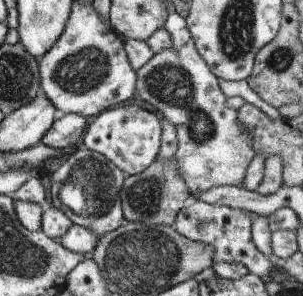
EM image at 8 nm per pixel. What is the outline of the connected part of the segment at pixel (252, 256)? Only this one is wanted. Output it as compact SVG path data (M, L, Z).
M191 200L177 213L175 224L172 226L181 235L193 241L213 245L215 258L212 263L227 262L244 265L251 274L267 280L270 277L271 261L257 249L252 240L252 223L249 213L240 209L210 204L203 200Z

